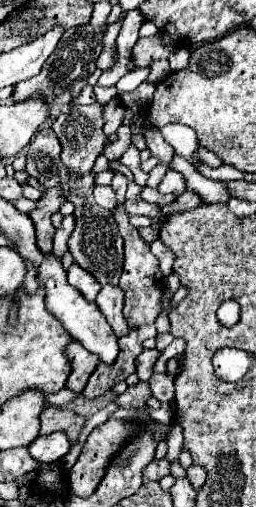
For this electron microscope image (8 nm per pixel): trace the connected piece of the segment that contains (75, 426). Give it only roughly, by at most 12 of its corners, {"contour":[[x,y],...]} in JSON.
{"contour":[[65,407],[41,411],[39,435],[63,431],[77,443],[85,419]]}

